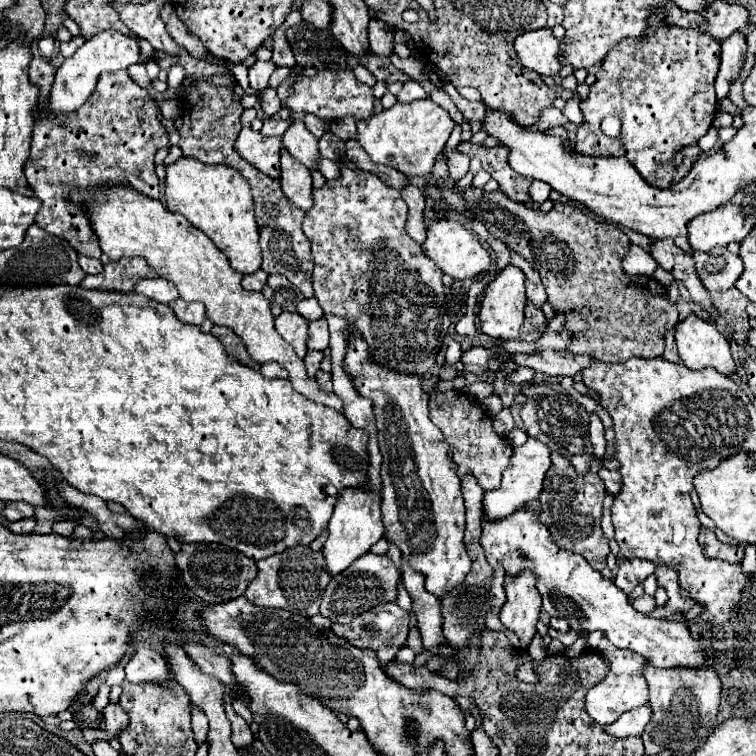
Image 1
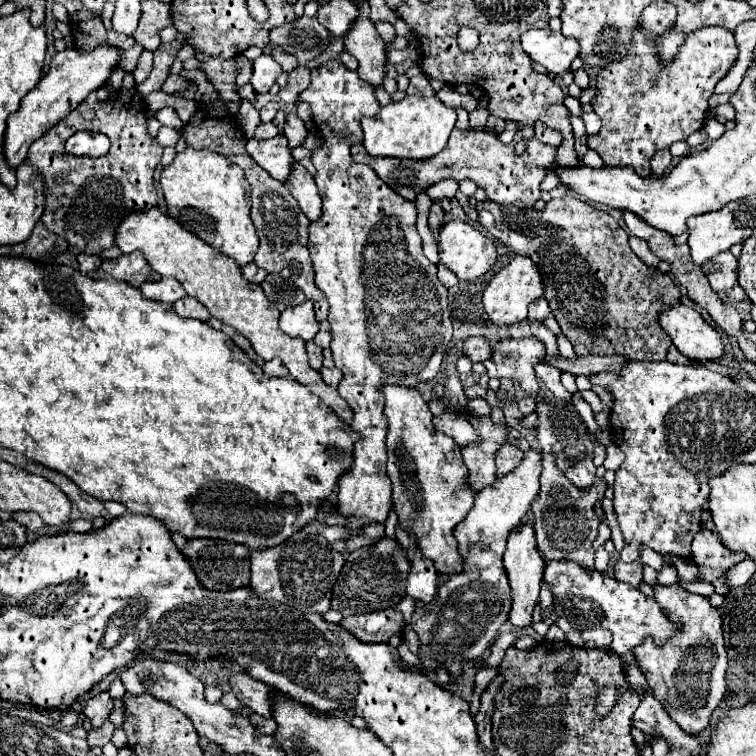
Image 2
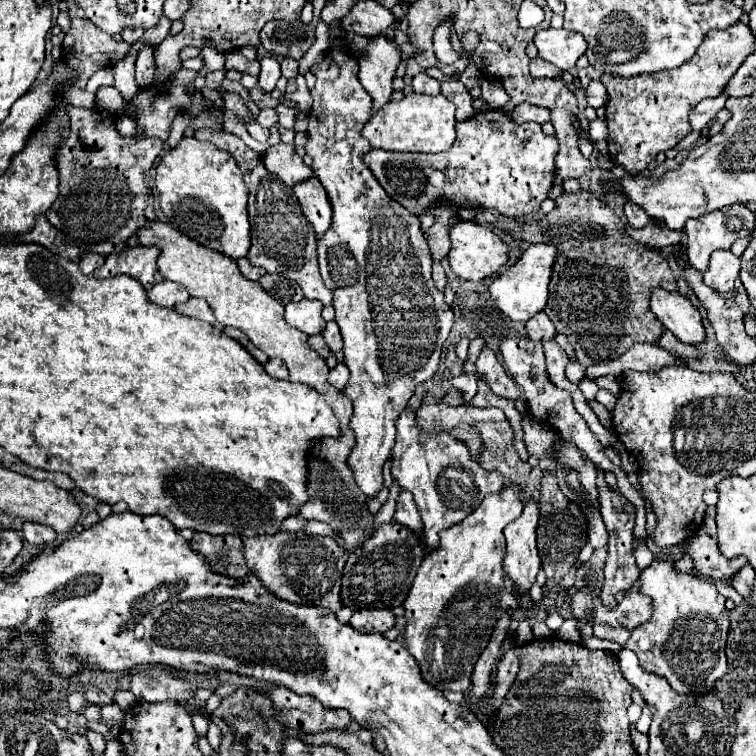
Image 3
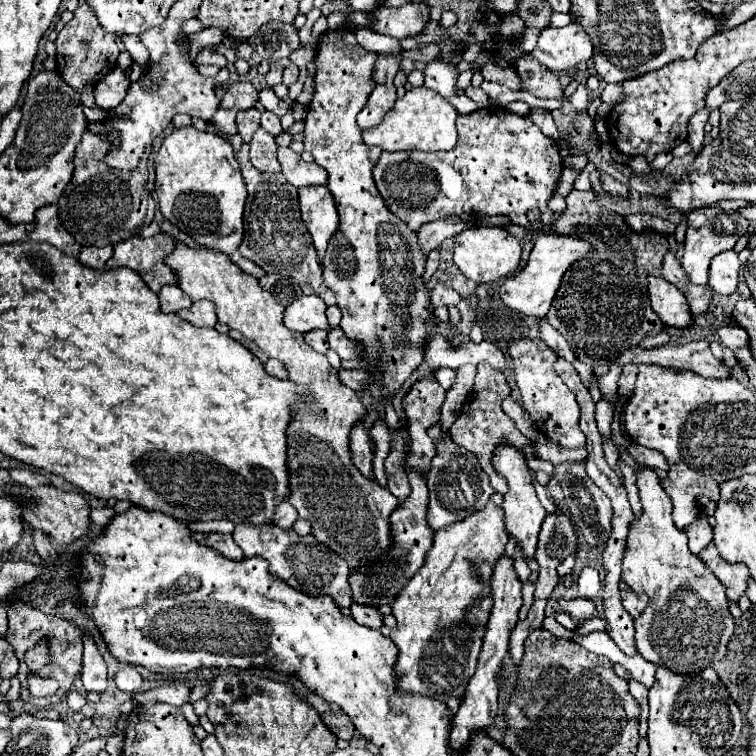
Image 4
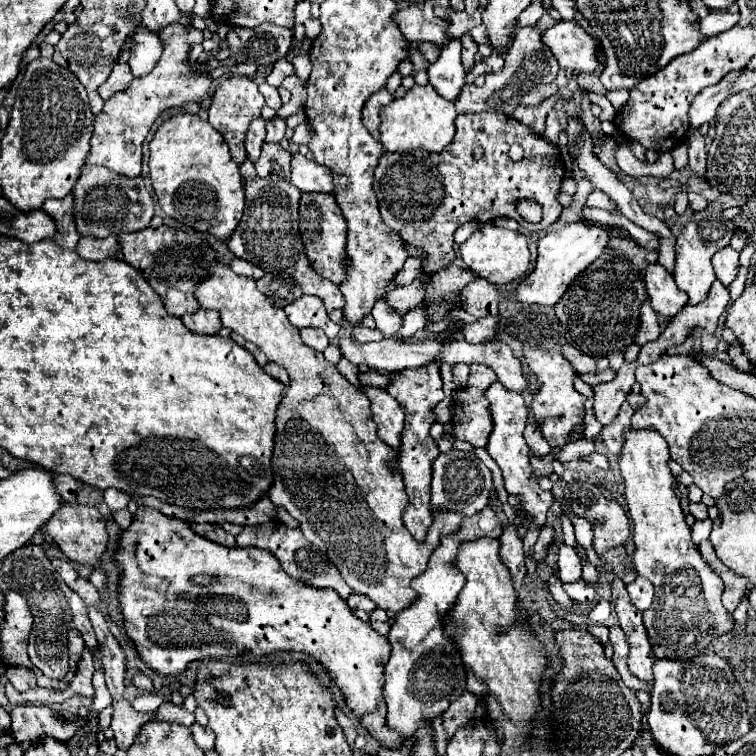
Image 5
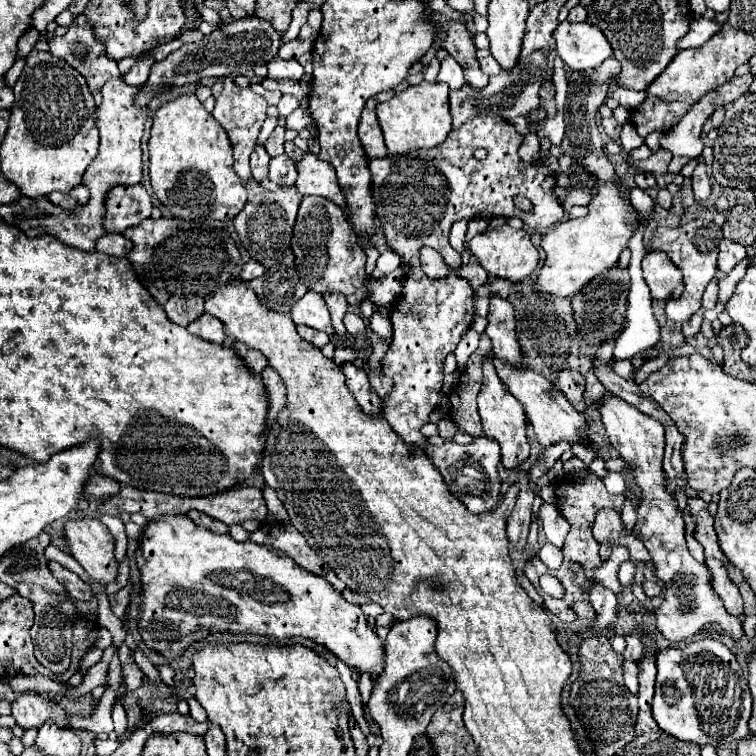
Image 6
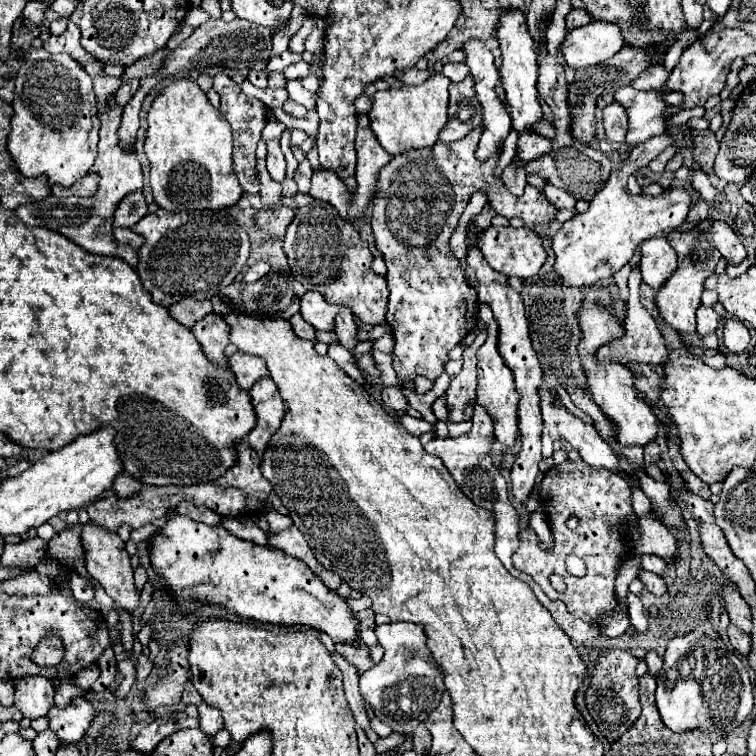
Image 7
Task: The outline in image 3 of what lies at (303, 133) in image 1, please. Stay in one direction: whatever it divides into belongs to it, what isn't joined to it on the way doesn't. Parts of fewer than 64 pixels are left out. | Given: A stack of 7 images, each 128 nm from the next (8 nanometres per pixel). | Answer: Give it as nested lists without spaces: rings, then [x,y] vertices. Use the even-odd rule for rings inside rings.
[[[278,104],[278,106],[276,106],[276,112],[278,112],[278,116],[280,116],[280,126],[292,130],[292,128],[294,128],[294,122],[296,122],[296,114],[294,114],[294,110],[292,110],[290,106]]]

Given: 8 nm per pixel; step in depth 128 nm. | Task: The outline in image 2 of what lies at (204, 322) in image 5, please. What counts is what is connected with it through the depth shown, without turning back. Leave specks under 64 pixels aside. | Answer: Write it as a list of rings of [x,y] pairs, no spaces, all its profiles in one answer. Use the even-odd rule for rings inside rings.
[[[184,296],[184,298],[176,300],[172,306],[174,306],[176,314],[182,316],[182,318],[198,318],[202,322],[206,322],[210,318],[206,306],[200,304],[196,298],[190,298],[190,296]]]

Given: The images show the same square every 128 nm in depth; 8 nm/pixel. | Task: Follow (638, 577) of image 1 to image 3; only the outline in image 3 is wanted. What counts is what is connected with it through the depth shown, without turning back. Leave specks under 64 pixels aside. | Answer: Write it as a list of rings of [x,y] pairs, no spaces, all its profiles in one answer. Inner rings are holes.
[[[598,470],[598,490],[600,490],[600,514],[604,518],[604,524],[610,532],[610,542],[608,542],[608,560],[604,566],[604,588],[602,588],[602,602],[606,606],[614,606],[616,600],[614,596],[618,592],[630,590],[632,584],[638,580],[640,570],[636,568],[636,560],[632,554],[632,530],[634,530],[634,506],[622,496],[616,494],[608,488],[608,484],[604,482],[604,472]]]

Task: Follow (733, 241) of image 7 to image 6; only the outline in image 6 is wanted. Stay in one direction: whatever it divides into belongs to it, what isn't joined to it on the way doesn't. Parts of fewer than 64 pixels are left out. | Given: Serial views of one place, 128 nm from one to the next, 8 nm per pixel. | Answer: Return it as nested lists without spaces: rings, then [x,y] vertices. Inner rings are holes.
[[[722,240],[720,242],[720,252],[718,252],[718,270],[728,274],[744,256],[746,256],[746,248],[742,244],[736,244],[732,240]]]

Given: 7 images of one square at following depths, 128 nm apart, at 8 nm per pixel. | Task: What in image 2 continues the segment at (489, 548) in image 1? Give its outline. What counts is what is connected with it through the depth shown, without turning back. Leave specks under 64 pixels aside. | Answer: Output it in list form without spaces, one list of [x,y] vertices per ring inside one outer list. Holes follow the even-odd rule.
[[[548,560],[544,564],[544,580],[554,596],[554,614],[566,618],[570,626],[580,632],[596,626],[610,630],[612,650],[618,654],[632,652],[644,638],[652,638],[656,646],[662,646],[680,630],[680,622],[668,620],[654,598],[648,598],[638,588],[600,574],[594,568],[584,568],[572,560]]]

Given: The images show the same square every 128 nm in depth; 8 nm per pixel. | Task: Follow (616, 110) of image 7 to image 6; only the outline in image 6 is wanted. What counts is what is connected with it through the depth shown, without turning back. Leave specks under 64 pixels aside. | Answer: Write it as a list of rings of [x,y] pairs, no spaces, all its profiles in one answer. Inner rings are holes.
[[[612,116],[612,118],[604,118],[604,120],[602,120],[602,128],[604,128],[604,132],[606,132],[610,138],[614,138],[614,140],[620,138],[622,126],[614,120],[614,116]]]

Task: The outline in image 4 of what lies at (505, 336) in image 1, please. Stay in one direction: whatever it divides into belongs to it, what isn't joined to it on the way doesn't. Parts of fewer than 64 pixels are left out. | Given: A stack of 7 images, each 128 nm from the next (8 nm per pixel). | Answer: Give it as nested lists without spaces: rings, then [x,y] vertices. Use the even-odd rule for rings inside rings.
[[[558,234],[538,236],[526,266],[514,278],[504,280],[504,284],[500,286],[498,294],[500,294],[502,302],[514,312],[544,318],[548,314],[548,308],[550,308],[554,296],[556,296],[556,290],[560,286],[564,272],[572,266],[572,262],[580,260],[586,254],[588,254],[588,242],[584,242],[576,236],[558,236]]]

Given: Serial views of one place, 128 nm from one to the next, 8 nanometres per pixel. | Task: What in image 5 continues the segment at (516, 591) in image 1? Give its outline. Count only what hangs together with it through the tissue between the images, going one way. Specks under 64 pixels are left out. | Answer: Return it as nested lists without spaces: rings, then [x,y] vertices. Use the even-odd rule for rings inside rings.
[[[494,382],[486,390],[486,398],[490,400],[490,412],[492,412],[492,420],[494,420],[494,430],[490,434],[486,450],[502,470],[506,492],[510,496],[518,498],[516,510],[524,514],[524,522],[536,524],[536,528],[542,528],[546,522],[546,512],[552,506],[554,498],[552,498],[552,492],[544,492],[538,486],[538,478],[536,478],[534,468],[530,464],[530,450],[528,450],[524,436],[522,436],[522,430],[526,426],[526,416],[528,416],[528,408],[524,404],[524,398],[518,392],[508,392],[500,382]]]

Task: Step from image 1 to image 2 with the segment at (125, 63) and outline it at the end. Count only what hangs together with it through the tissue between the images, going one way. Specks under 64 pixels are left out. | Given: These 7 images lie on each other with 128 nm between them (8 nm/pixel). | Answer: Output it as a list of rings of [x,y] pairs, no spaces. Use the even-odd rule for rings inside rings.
[[[100,44],[98,48],[82,54],[78,54],[72,48],[58,52],[52,60],[50,72],[44,74],[38,86],[22,98],[20,110],[8,118],[8,128],[4,138],[4,154],[8,164],[12,168],[22,164],[30,144],[40,136],[44,136],[46,130],[50,130],[54,124],[64,120],[64,116],[68,116],[72,110],[76,110],[90,92],[100,88],[100,84],[104,84],[104,80],[110,78],[114,68],[118,68],[120,58],[122,58],[120,50],[112,44]]]

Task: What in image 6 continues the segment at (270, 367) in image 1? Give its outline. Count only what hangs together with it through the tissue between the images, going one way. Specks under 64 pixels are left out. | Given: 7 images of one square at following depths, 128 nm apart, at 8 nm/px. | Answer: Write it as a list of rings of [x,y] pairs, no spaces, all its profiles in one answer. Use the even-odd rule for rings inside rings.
[[[266,366],[262,372],[262,380],[268,388],[268,402],[270,402],[270,410],[268,410],[268,424],[272,424],[278,416],[278,412],[284,408],[286,402],[286,386],[282,382],[282,378],[276,374],[274,368]]]

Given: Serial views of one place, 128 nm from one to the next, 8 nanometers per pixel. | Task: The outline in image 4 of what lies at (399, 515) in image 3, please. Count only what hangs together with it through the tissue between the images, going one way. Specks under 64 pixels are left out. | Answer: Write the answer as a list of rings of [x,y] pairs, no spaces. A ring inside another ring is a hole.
[[[398,428],[396,432],[390,432],[392,436],[392,448],[390,454],[386,458],[386,474],[388,474],[388,490],[398,498],[398,502],[402,504],[404,498],[410,496],[410,484],[408,484],[408,476],[404,472],[404,468],[400,466],[400,462],[404,460],[404,436],[402,430]]]

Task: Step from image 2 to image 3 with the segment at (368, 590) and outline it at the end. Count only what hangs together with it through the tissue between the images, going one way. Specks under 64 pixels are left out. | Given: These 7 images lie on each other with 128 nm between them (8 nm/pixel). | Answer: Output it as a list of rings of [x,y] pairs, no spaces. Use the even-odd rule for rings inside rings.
[[[394,522],[380,526],[374,536],[370,536],[356,552],[348,554],[340,588],[342,604],[350,610],[402,606],[416,576],[416,570],[422,564],[422,558],[422,542],[408,528]]]

